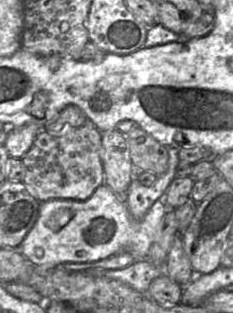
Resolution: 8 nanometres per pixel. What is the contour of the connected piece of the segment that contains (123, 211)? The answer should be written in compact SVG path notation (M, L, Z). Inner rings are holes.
M106 184L99 186L87 200L52 199L43 201L39 206L38 218L20 244L19 251L37 267L57 267L63 263L93 262L123 251L130 253L135 261L148 260L148 254L155 242L158 226L165 214L173 209L167 204L165 197L166 193L151 206L140 220L132 217L125 201Z

